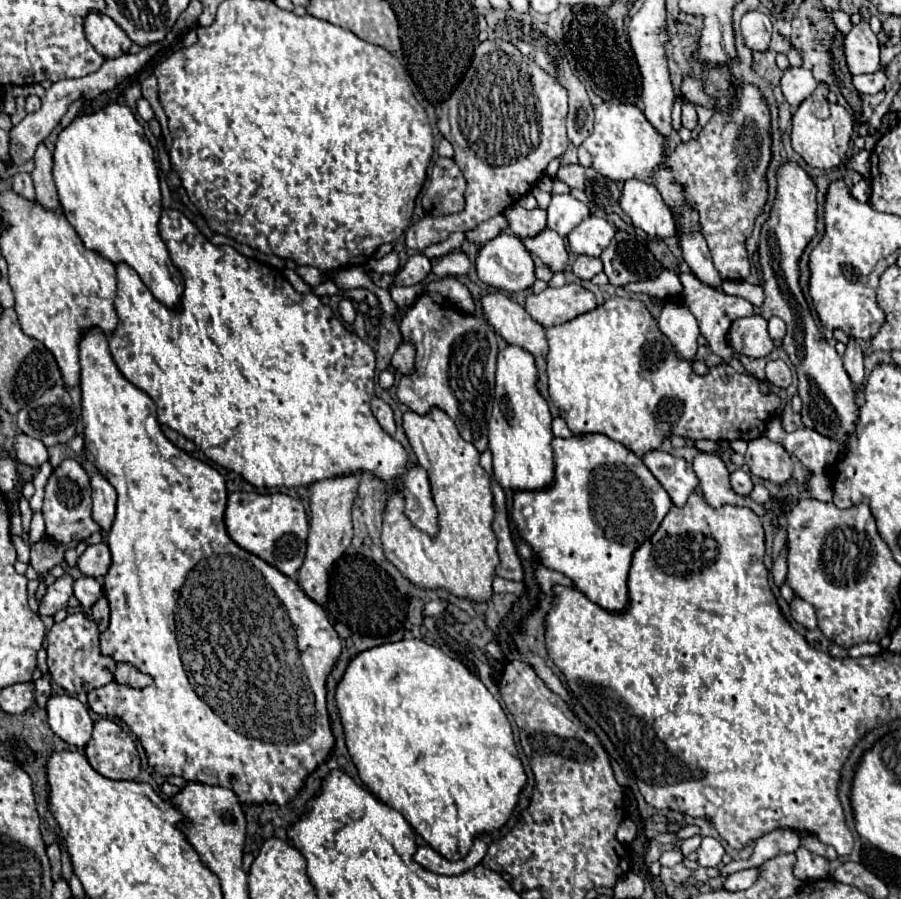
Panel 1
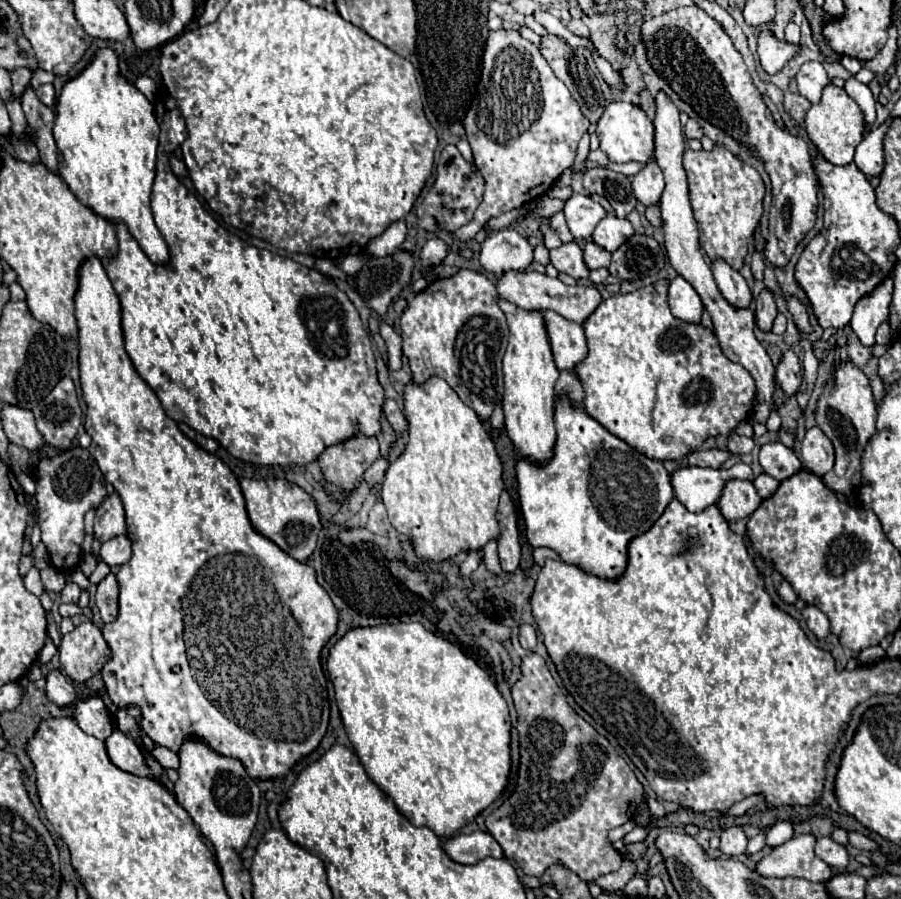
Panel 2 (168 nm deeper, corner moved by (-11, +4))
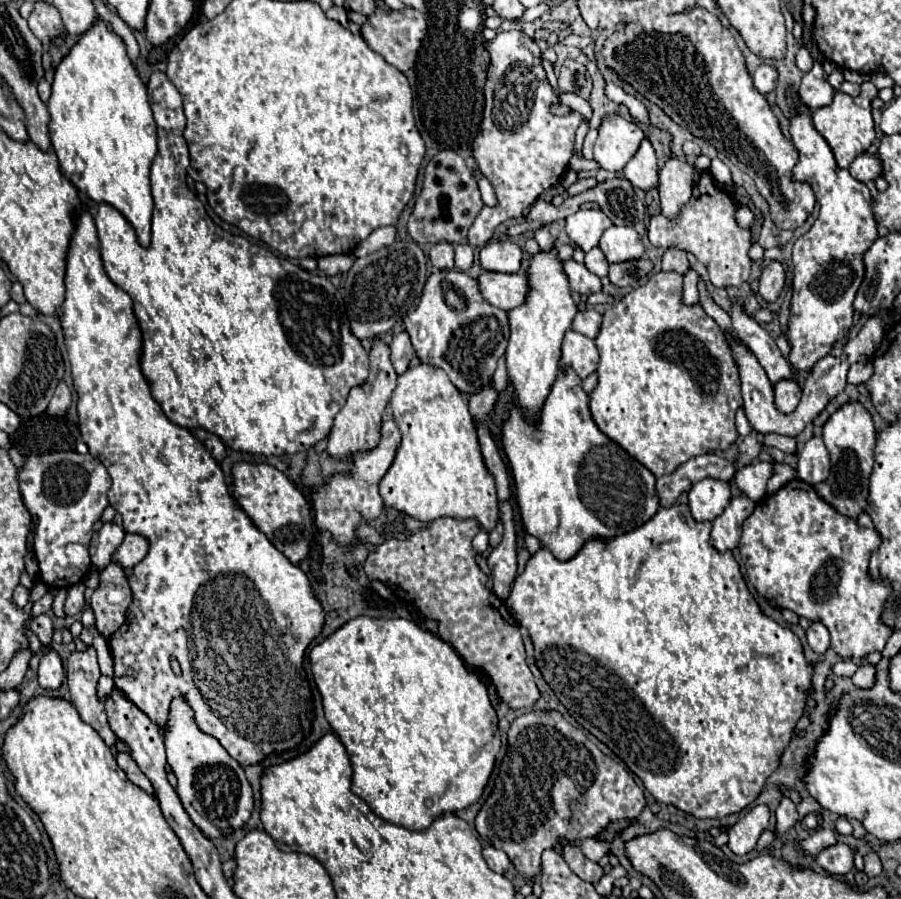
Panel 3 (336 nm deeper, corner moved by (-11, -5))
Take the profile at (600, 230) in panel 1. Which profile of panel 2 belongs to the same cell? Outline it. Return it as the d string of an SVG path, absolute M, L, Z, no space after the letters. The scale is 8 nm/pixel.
M605 216L597 224L597 228L593 232L593 240L599 246L603 246L607 252L615 252L633 234L635 234L635 230L629 220L619 220L617 216Z

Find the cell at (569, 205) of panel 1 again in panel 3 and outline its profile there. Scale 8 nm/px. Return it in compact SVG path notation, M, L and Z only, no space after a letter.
M579 209L575 215L565 219L565 231L569 239L583 251L591 251L599 243L601 233L611 225L611 219L603 211L593 209Z

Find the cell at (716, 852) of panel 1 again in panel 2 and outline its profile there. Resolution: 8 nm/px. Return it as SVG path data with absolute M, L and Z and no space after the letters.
M731 826L721 832L721 852L727 856L739 856L747 848L747 836L741 826Z

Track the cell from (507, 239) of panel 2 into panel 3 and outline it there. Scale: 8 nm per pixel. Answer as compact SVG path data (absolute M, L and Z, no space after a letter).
M511 241L487 243L479 253L481 267L485 271L495 273L517 273L521 269L521 259L523 259L521 247Z

